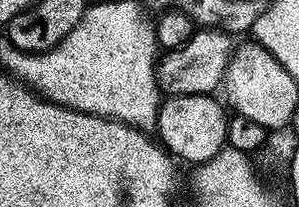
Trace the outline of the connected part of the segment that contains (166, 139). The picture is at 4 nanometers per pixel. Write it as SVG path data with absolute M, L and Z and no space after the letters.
M199 93L181 97L165 96L161 100L155 130L160 133L159 142L173 158L181 162L184 160L203 163L218 155L227 146L229 114L224 113L225 106L220 106L216 99L207 93Z

